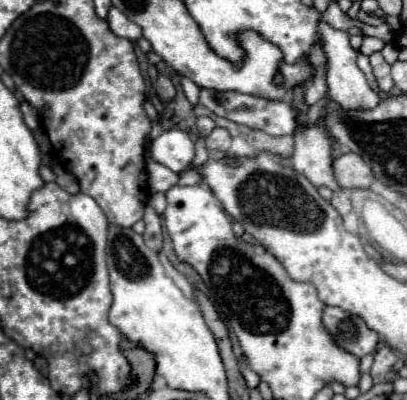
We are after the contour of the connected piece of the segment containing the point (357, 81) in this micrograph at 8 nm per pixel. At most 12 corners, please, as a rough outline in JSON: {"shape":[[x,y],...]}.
{"shape":[[319,20],[327,96],[343,110],[379,102],[349,34]]}

